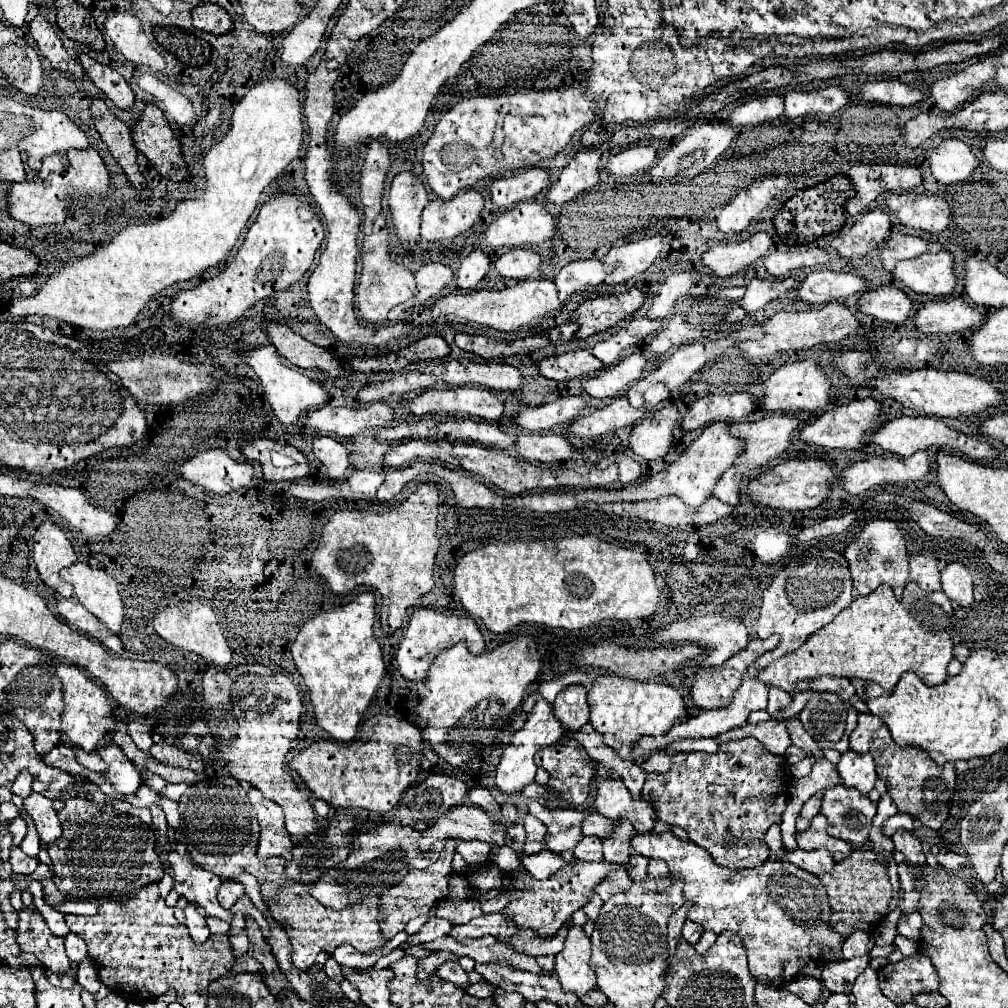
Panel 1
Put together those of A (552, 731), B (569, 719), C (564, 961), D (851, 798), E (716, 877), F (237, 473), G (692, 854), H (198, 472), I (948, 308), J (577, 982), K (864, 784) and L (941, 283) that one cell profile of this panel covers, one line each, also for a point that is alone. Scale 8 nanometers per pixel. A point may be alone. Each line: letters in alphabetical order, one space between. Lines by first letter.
A
B
C J
D
E G
F H
I
K
L

